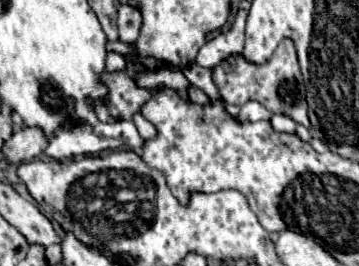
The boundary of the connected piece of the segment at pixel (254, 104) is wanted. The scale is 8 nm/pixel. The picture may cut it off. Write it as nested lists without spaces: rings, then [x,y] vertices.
[[[250,101],[240,107],[238,119],[240,121],[260,121],[260,119],[270,119],[270,115],[272,113],[266,107],[262,107],[258,101]]]

